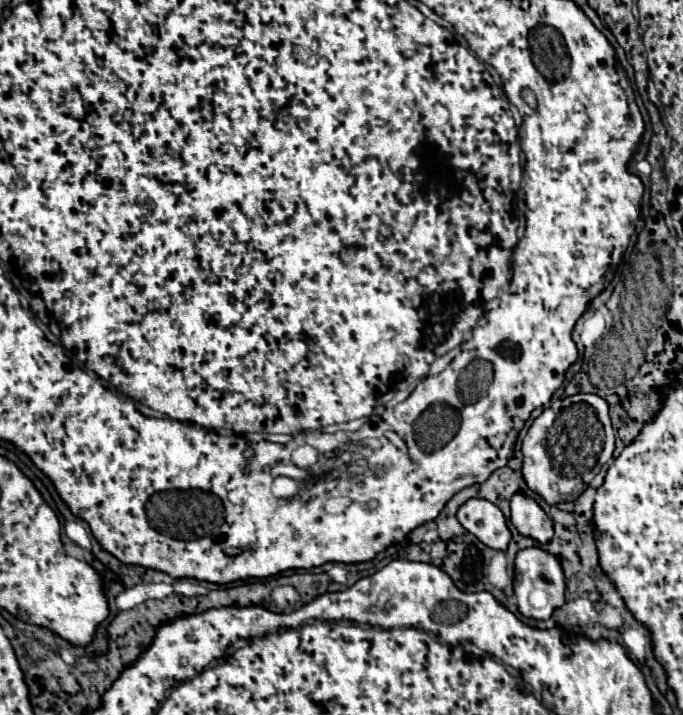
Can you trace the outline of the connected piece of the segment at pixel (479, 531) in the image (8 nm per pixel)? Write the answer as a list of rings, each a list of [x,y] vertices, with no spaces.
[[[469,499],[457,511],[457,519],[483,545],[497,551],[507,551],[507,545],[511,541],[511,531],[507,529],[505,517],[497,505],[485,499]]]

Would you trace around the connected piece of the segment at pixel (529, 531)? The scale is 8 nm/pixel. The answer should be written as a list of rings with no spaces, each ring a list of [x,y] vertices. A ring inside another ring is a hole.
[[[517,493],[511,499],[511,523],[521,535],[531,537],[541,545],[547,545],[553,537],[553,521],[549,515],[523,493]]]

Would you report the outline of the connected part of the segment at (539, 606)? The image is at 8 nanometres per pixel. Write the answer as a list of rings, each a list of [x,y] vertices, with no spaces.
[[[523,549],[515,557],[515,579],[513,589],[517,597],[517,609],[521,615],[531,619],[549,619],[555,609],[565,605],[565,575],[561,569],[561,561],[555,555],[549,555],[543,549]]]

